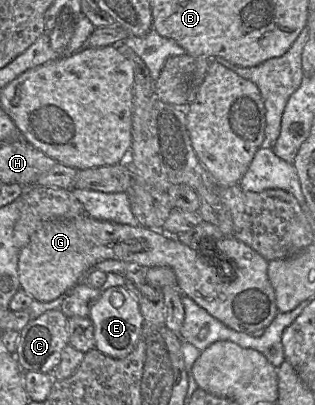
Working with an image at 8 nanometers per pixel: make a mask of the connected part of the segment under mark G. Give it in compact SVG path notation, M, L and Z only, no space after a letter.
M88 214L69 219L50 220L37 229L28 244L18 252L19 291L35 301L50 302L82 282L82 279L95 269L94 266L98 262L108 259L136 264L143 268L160 266L171 268L183 296L193 300L213 318L236 332L253 334L265 330L278 313L275 293L267 275L268 262L234 236L223 237L212 242L211 247L204 252L198 252L162 231L100 221Z

